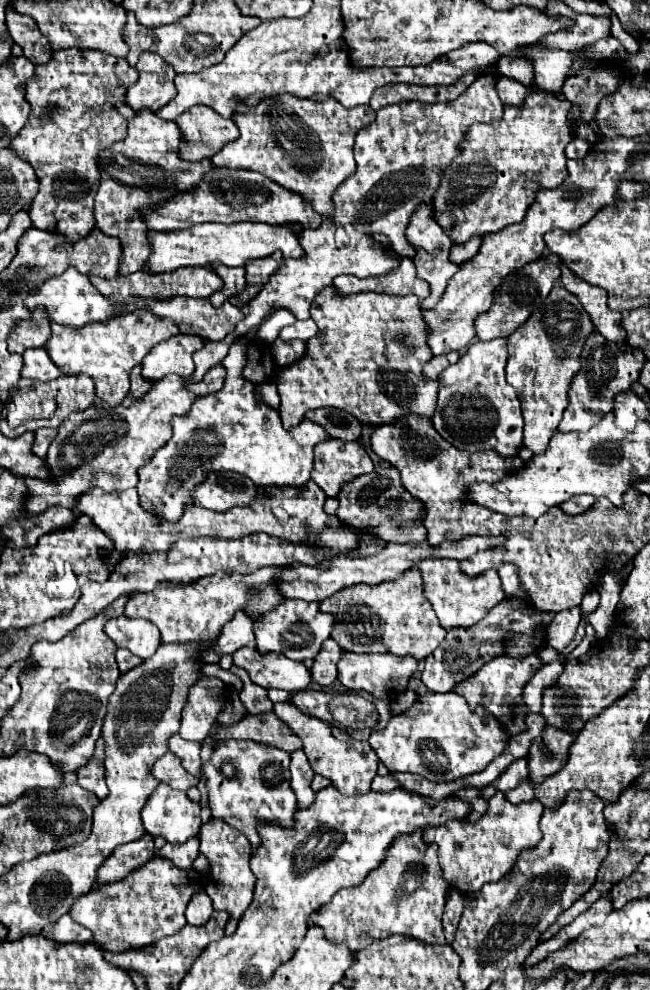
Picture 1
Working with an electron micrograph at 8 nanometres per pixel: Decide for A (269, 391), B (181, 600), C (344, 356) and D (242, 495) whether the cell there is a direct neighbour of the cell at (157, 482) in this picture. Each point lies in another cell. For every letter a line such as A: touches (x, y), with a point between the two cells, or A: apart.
A: touches (262, 402)
B: apart
C: touches (289, 427)
D: touches (224, 471)

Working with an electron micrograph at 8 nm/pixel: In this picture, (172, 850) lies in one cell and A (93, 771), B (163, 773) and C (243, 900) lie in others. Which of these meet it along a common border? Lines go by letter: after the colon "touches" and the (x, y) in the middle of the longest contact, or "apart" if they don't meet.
A: apart
B: apart
C: touches (198, 844)

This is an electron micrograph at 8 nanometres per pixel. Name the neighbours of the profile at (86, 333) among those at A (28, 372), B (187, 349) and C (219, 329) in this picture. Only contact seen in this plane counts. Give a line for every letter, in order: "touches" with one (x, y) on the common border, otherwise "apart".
A: touches (52, 360)
B: touches (157, 345)
C: touches (166, 317)

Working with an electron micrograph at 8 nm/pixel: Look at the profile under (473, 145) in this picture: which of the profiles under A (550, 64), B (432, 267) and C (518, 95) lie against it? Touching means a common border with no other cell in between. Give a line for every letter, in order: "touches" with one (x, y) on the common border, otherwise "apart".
A: touches (548, 91)
B: touches (440, 226)
C: touches (518, 104)

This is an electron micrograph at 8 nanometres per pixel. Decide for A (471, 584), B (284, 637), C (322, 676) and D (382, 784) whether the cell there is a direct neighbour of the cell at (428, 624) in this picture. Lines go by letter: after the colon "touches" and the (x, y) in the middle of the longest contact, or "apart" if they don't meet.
A: touches (428, 600)
B: touches (329, 614)
C: touches (337, 644)
D: apart

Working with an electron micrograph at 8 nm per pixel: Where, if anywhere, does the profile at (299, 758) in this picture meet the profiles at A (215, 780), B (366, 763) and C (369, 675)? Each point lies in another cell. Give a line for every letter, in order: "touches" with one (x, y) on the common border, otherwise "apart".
A: touches (289, 783)
B: touches (308, 762)
C: apart

